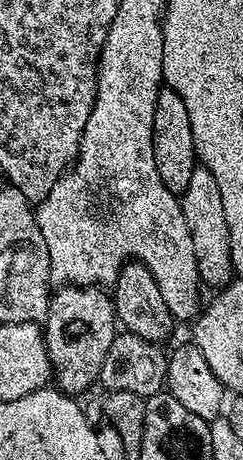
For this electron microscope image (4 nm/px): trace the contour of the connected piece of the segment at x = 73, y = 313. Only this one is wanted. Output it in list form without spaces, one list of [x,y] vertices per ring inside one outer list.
[[[101,286],[57,287],[50,295],[44,333],[57,389],[71,396],[82,396],[90,385],[98,382],[104,356],[108,356],[116,335],[113,297]]]

